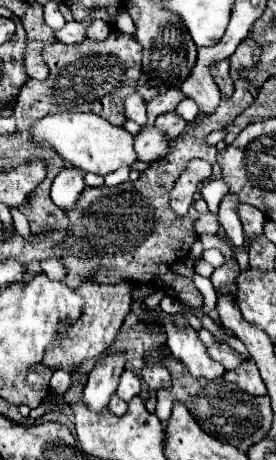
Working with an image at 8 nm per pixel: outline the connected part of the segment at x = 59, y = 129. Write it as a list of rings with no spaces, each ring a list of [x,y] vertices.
[[[52,114],[34,124],[32,138],[50,144],[64,160],[76,164],[84,172],[106,176],[120,166],[132,166],[138,156],[134,152],[134,136],[124,126],[112,126],[96,114]]]

